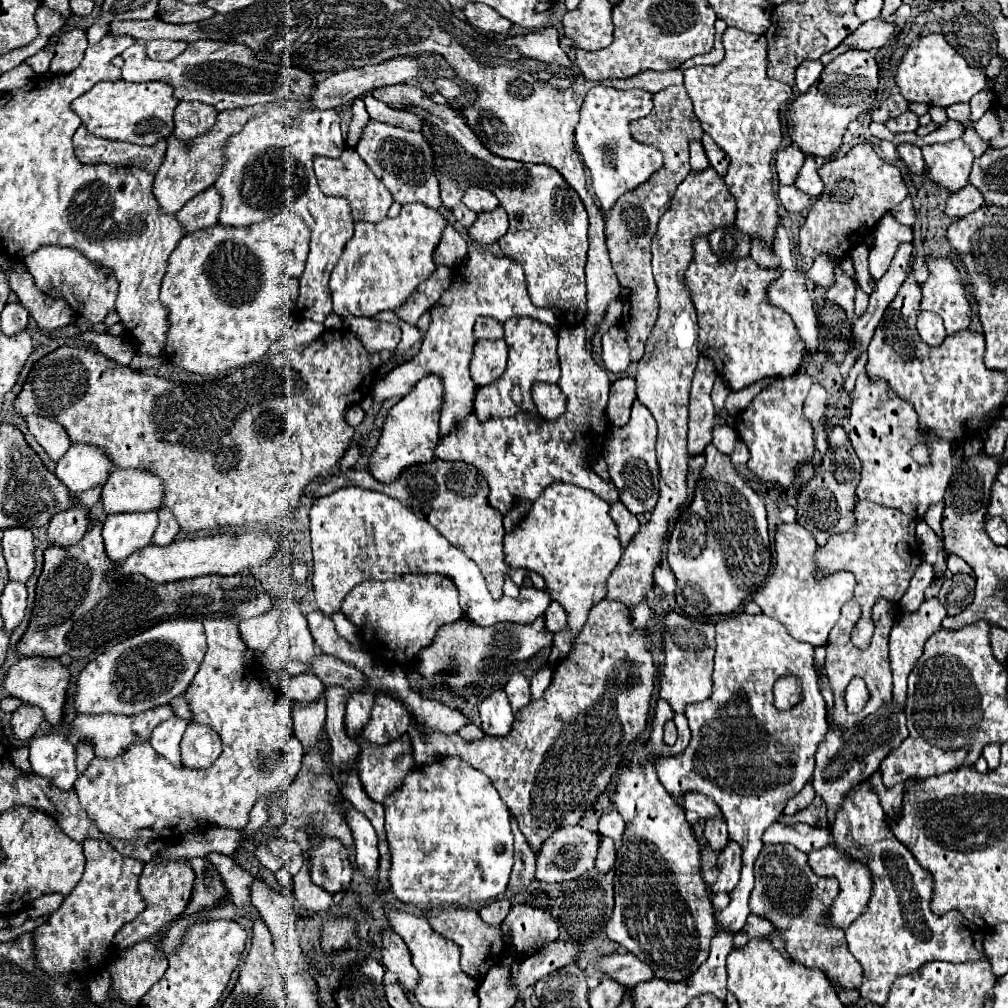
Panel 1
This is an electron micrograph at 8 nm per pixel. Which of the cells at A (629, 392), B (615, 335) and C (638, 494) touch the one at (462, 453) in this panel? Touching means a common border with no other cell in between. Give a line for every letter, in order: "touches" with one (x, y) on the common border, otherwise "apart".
A: touches (606, 405)
B: touches (603, 366)
C: touches (604, 440)

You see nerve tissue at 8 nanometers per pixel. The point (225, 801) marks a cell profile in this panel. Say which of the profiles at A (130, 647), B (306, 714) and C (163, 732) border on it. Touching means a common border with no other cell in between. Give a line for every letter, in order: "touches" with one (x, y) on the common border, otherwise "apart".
A: touches (203, 656)
B: touches (294, 728)
C: touches (161, 755)

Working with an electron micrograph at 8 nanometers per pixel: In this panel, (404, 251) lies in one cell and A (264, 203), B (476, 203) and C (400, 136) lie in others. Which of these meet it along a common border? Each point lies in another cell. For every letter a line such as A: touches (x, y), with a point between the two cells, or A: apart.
A: touches (335, 266)
B: apart
C: touches (420, 203)

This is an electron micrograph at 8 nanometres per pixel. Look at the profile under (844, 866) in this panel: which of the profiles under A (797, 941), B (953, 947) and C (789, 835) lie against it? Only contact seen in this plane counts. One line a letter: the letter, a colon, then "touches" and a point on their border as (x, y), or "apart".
A: touches (835, 896)
B: touches (872, 881)
C: touches (820, 847)

